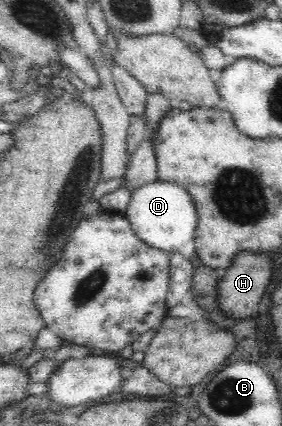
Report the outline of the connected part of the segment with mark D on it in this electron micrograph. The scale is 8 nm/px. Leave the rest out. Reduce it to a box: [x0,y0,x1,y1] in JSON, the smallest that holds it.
[124,180,196,259]

